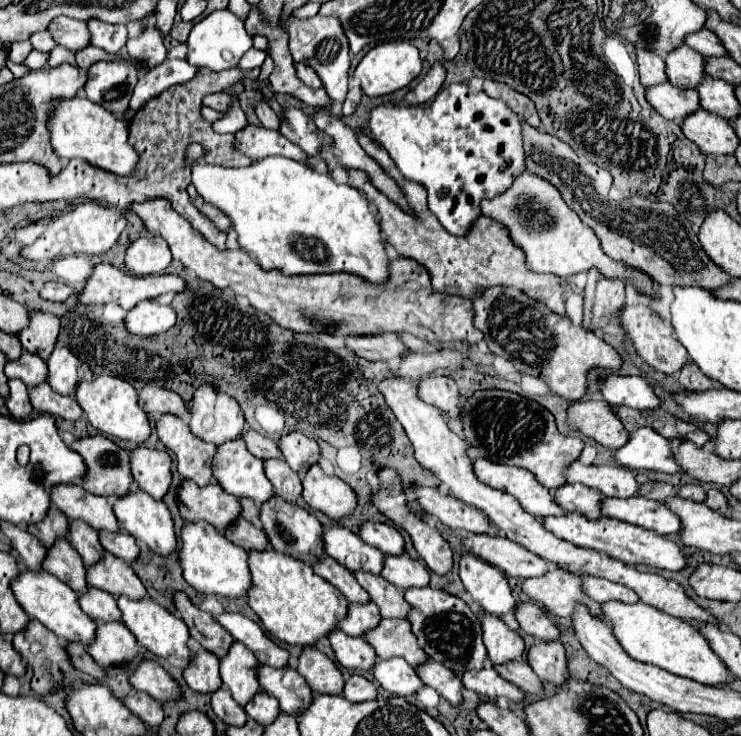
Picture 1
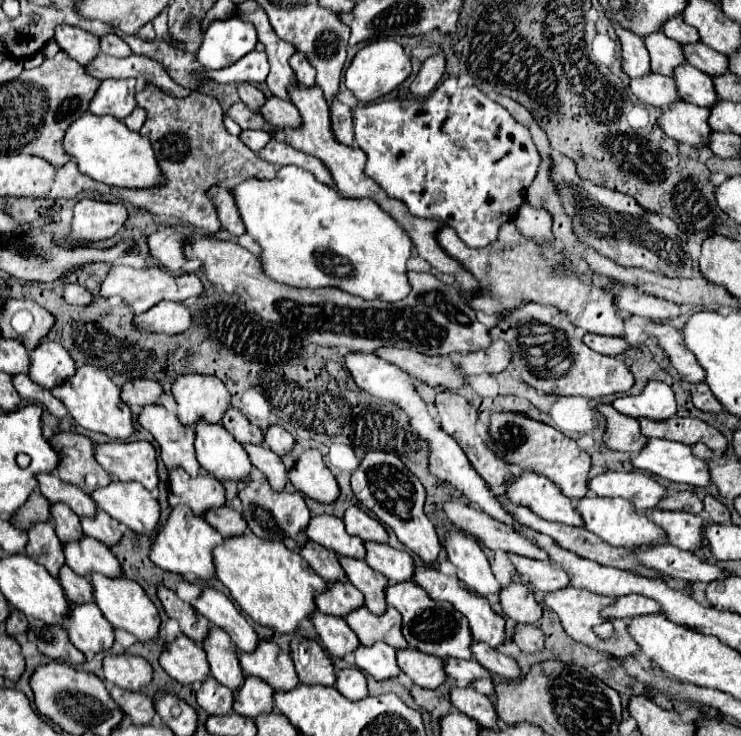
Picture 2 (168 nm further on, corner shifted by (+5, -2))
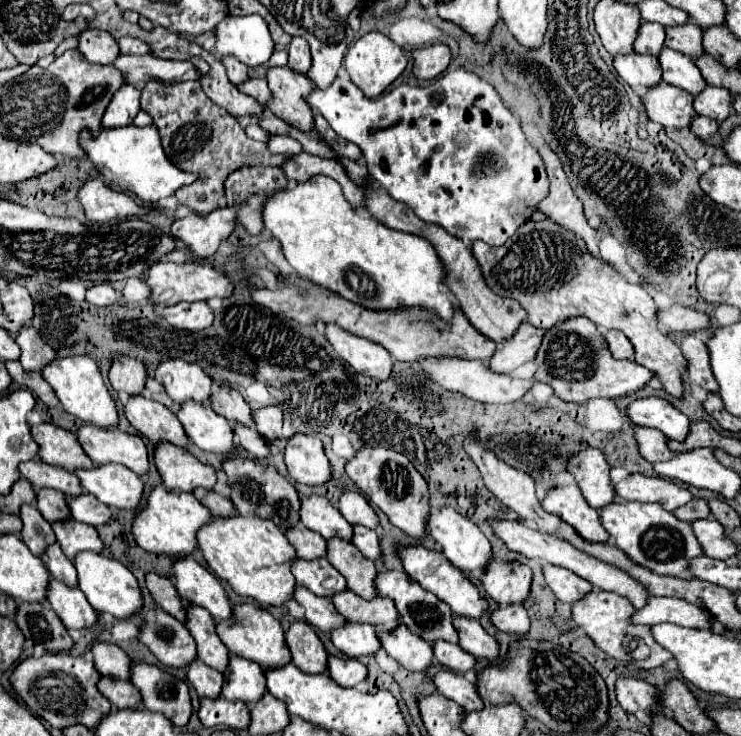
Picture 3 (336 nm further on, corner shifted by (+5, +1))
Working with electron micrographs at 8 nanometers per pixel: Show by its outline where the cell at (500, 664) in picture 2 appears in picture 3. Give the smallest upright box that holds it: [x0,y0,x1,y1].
[453,617,499,663]

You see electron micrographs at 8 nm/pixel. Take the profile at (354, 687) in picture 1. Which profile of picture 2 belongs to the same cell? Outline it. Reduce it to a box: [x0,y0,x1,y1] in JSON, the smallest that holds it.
[335,668,367,700]

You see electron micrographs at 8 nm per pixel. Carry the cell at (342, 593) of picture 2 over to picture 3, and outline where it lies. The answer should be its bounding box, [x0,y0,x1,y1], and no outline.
[291,559,347,597]

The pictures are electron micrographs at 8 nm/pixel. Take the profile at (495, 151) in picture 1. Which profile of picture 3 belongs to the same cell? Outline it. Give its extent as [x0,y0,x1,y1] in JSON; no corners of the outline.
[307,69,547,247]

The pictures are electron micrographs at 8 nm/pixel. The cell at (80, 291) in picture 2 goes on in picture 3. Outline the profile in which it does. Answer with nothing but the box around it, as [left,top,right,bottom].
[85,283,117,307]

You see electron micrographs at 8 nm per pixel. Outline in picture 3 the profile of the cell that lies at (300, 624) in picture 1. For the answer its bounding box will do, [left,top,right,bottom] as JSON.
[197,515,297,607]

